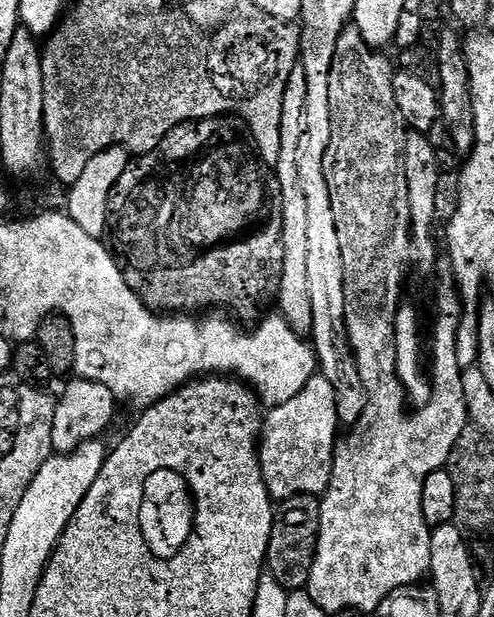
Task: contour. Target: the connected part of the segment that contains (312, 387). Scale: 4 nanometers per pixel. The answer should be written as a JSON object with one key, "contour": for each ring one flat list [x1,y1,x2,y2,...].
{"contour":[[315,376,305,385,303,392,282,406,274,406,268,411,263,422,263,433,259,443,261,455,261,473,265,475,265,483,274,499,284,500,294,498,296,494,324,495,333,479,333,459,337,453,339,437,337,438,337,392,331,386,331,380]]}

